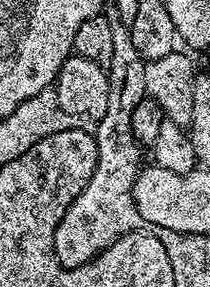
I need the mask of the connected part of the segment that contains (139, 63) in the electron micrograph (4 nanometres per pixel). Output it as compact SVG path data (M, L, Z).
M118 17L110 18L112 28L112 60L108 67L110 87L108 88L108 112L97 119L92 133L96 140L96 168L92 180L72 200L56 228L54 255L65 270L80 268L94 261L103 250L110 247L122 234L142 230L144 223L134 203L134 181L143 161L144 147L132 132L132 108L140 104L146 92L144 68L147 62L136 52L132 44L130 27Z

